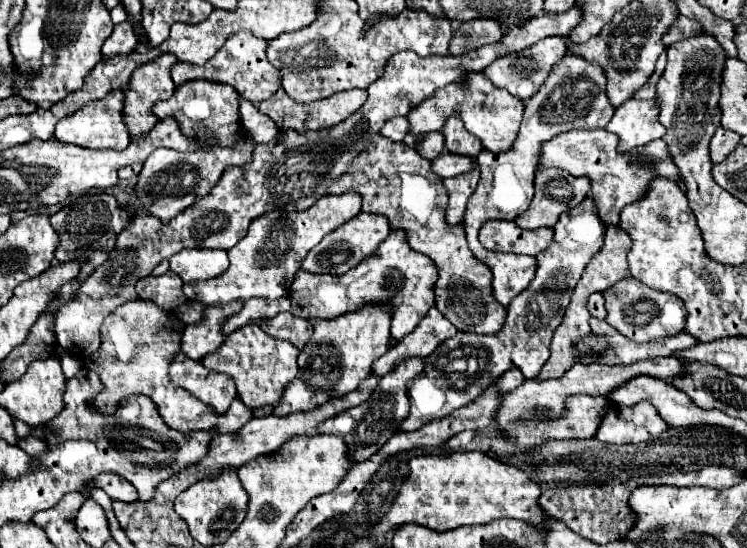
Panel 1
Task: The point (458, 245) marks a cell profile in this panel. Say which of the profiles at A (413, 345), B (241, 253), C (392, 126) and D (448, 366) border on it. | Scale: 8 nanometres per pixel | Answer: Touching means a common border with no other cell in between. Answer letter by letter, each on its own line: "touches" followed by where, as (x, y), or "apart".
A: touches (446, 318)
B: touches (346, 192)
C: touches (392, 139)
D: touches (505, 320)

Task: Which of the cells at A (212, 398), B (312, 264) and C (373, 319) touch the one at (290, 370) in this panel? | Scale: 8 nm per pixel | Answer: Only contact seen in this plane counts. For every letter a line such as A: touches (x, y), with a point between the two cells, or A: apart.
A: touches (223, 373)
B: apart
C: touches (297, 369)

